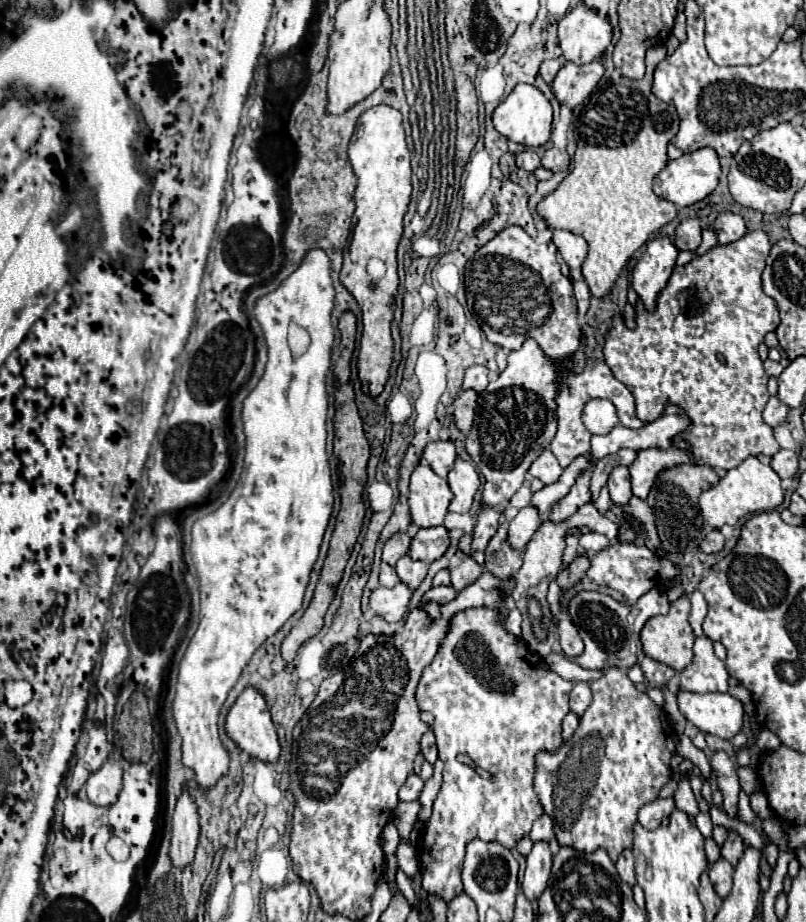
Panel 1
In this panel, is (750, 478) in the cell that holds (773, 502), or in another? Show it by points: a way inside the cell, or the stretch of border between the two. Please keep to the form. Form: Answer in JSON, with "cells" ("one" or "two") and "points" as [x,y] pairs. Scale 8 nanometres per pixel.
{"cells":"one","points":[[771,488]]}

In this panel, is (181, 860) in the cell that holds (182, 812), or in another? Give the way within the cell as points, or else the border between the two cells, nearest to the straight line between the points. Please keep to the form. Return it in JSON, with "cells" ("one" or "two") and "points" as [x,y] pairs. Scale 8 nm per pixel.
{"cells":"one","points":[[182,836],[182,859]]}

